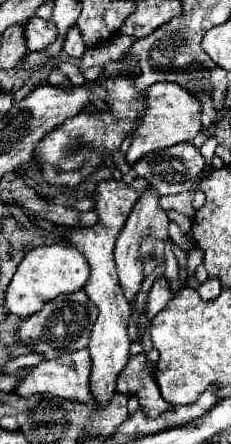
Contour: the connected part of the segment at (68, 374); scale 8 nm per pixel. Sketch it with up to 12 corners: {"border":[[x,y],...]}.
{"border":[[79,349],[23,377],[23,397],[51,393],[89,403],[91,357]]}

